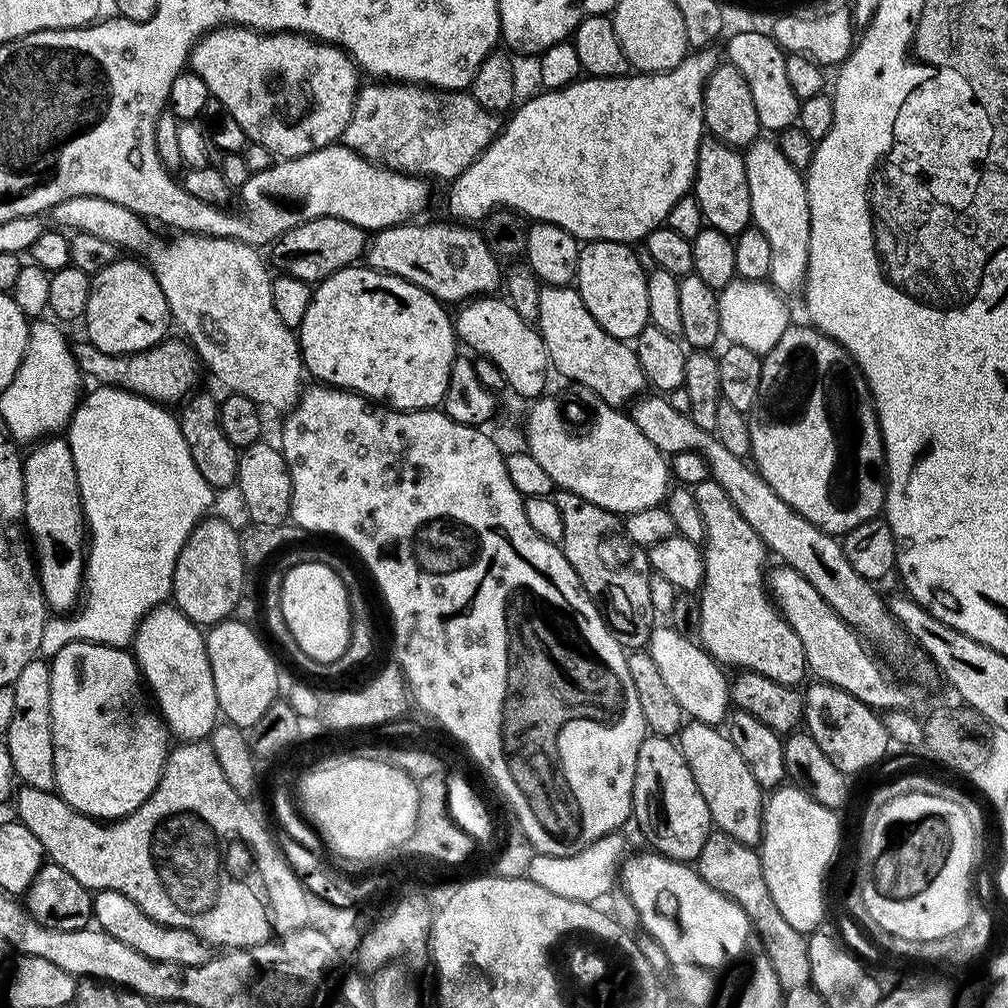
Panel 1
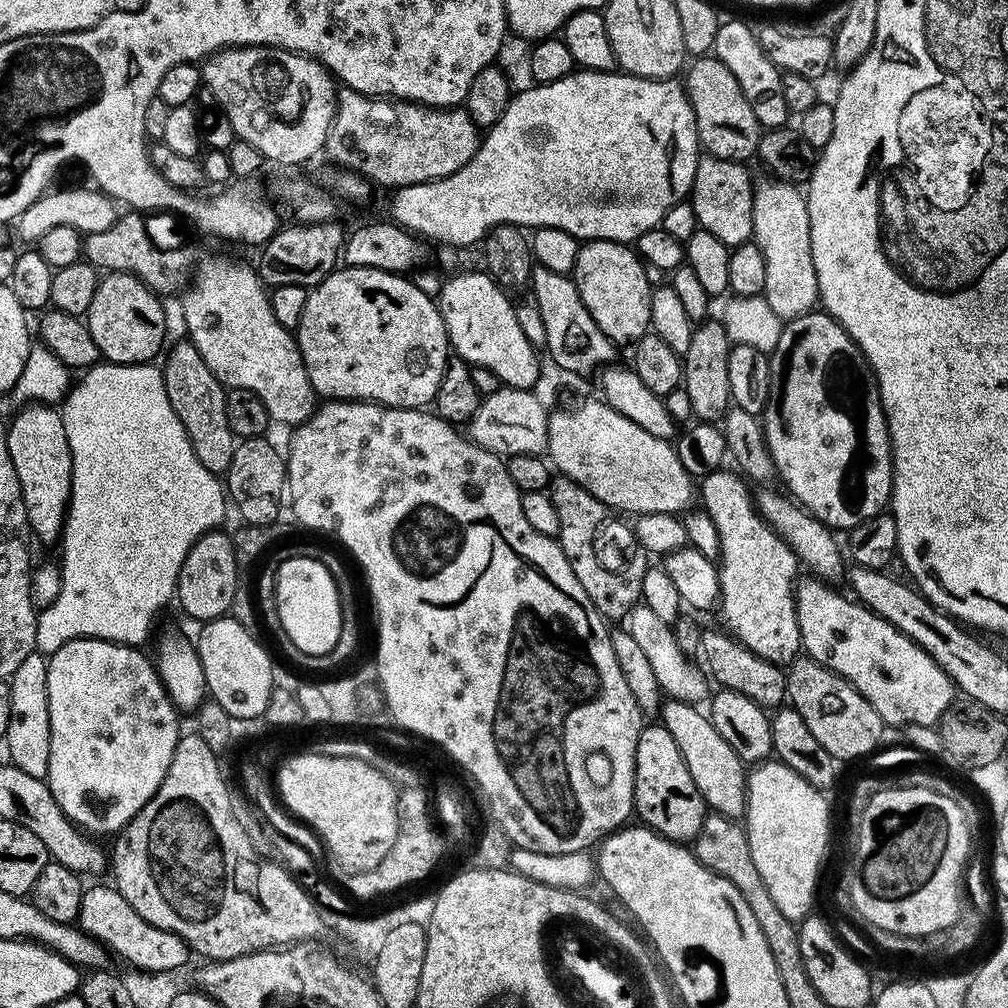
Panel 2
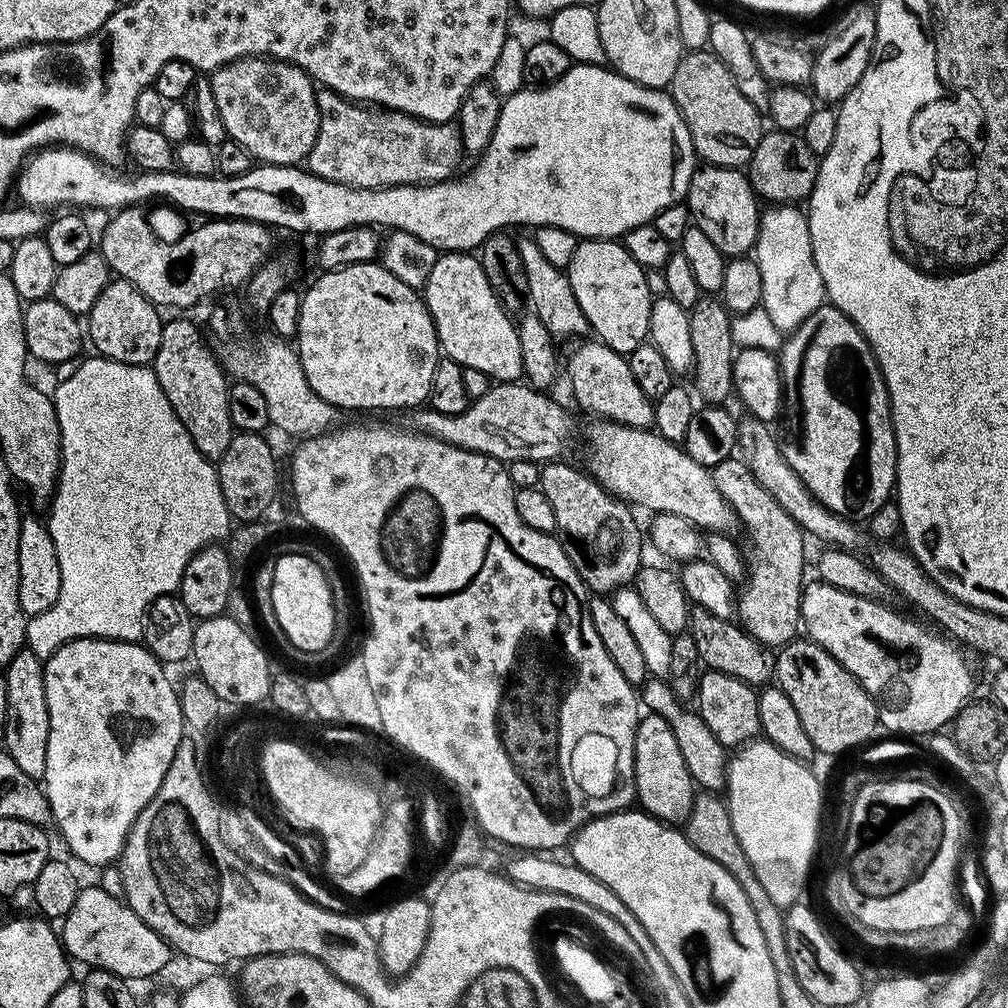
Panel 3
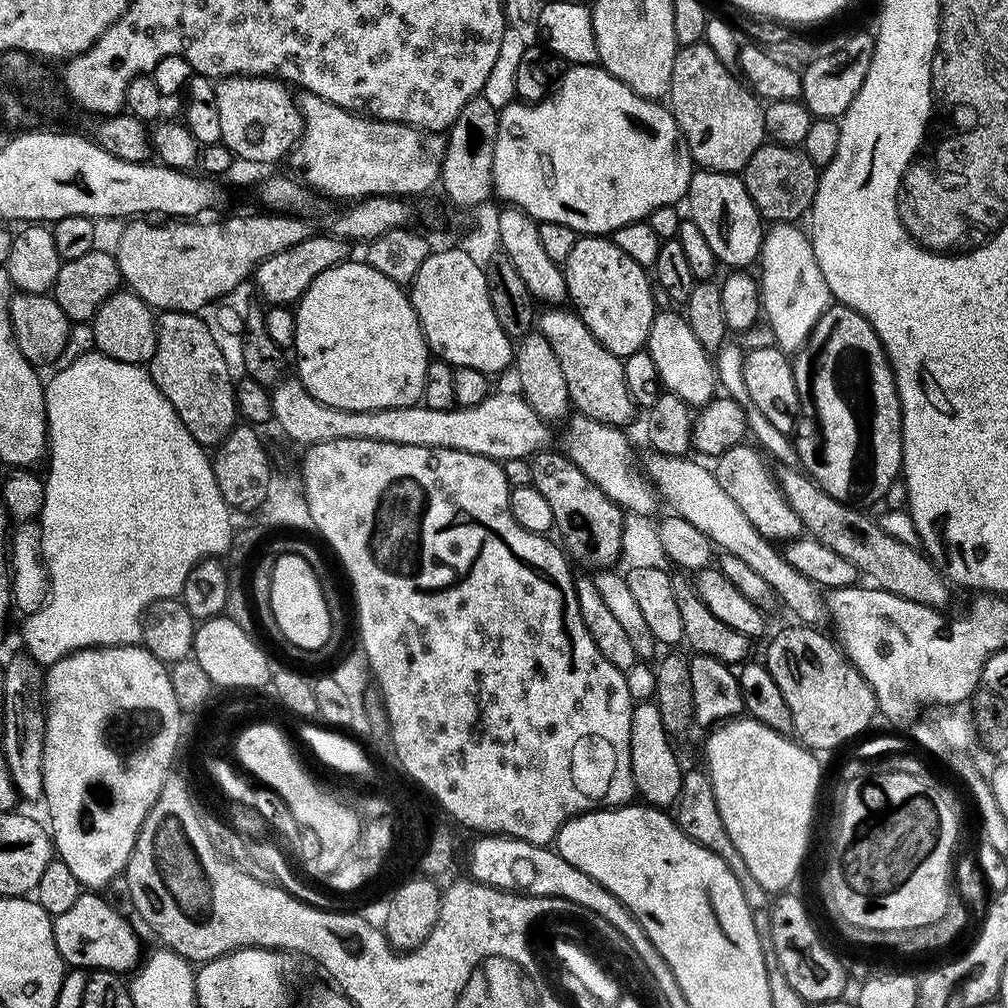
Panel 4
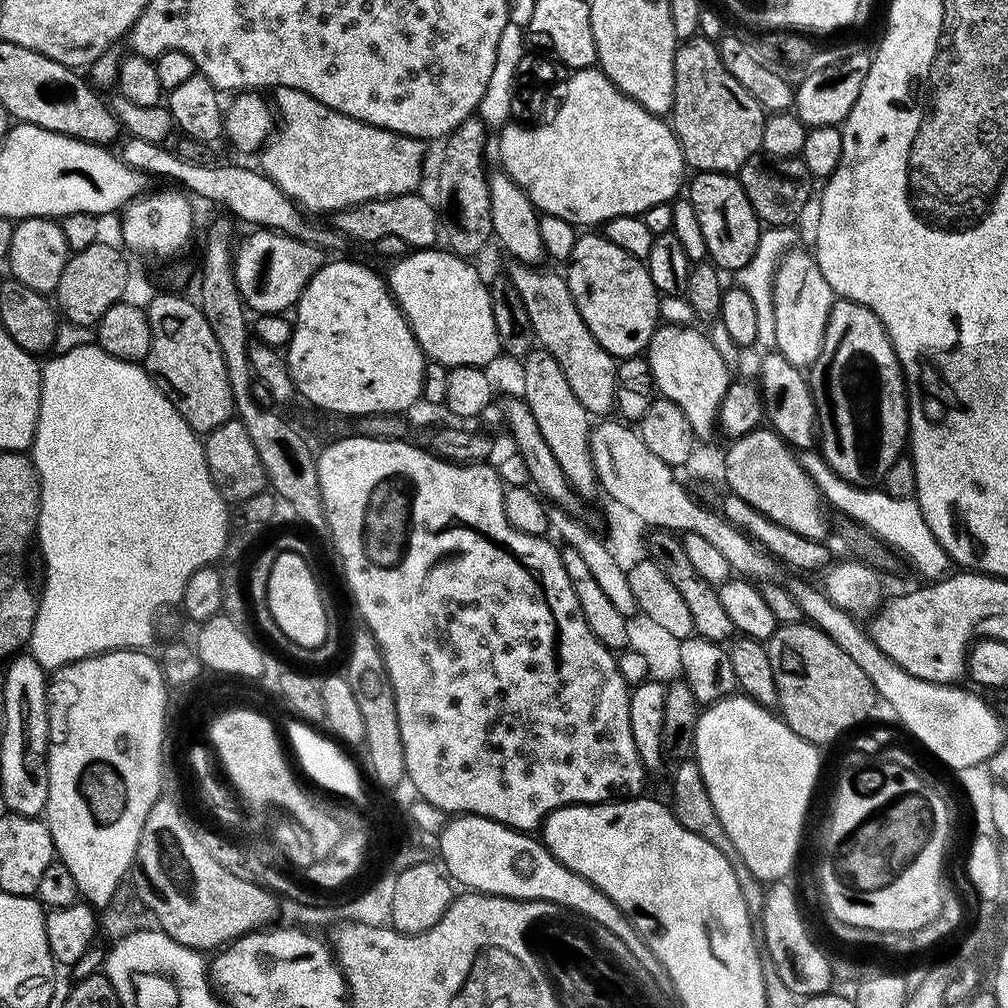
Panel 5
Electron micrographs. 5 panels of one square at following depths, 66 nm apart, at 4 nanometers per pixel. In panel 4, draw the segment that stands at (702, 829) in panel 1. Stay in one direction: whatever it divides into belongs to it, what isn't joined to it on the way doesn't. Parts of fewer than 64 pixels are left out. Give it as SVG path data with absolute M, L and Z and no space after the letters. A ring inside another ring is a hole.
M640 702L633 707L632 725L630 726L630 758L632 759L632 773L636 779L636 791L643 803L661 810L668 810L677 803L682 790L685 769L680 768L680 760L672 749L673 741L670 739L665 726L662 724L662 714L656 702Z

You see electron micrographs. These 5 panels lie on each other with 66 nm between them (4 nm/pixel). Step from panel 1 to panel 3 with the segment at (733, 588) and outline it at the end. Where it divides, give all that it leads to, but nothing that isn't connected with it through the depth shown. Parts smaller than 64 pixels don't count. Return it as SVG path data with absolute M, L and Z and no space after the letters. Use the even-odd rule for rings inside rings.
M733 458L718 462L711 470L712 481L718 488L718 494L732 507L739 527L744 527L748 540L752 543L751 558L746 564L746 579L738 592L739 623L759 644L773 650L779 650L791 640L797 639L802 628L800 618L800 593L805 583L804 576L804 540L803 528L766 494L766 490L750 474L743 460Z

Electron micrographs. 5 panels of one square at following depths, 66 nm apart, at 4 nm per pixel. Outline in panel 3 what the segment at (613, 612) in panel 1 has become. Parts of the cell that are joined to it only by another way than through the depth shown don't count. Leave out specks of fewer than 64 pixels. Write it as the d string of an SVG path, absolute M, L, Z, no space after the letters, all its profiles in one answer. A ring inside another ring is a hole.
M557 458L545 463L540 469L538 487L542 490L542 494L546 494L546 499L549 500L550 507L554 510L558 539L564 547L565 554L570 558L570 562L579 570L585 589L596 594L611 594L618 588L631 585L636 579L636 572L642 567L642 560L640 560L641 525L640 528L636 525L636 520L632 517L633 509L625 501L617 500L583 467L575 468L566 461L567 459Z

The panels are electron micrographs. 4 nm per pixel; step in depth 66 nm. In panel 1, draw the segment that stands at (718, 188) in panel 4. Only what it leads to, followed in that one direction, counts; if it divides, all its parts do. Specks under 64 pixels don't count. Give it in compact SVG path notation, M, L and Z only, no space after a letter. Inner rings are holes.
M715 138L701 139L696 155L696 178L694 195L704 215L707 227L725 232L733 238L752 224L750 192L746 182L743 155L737 149Z

